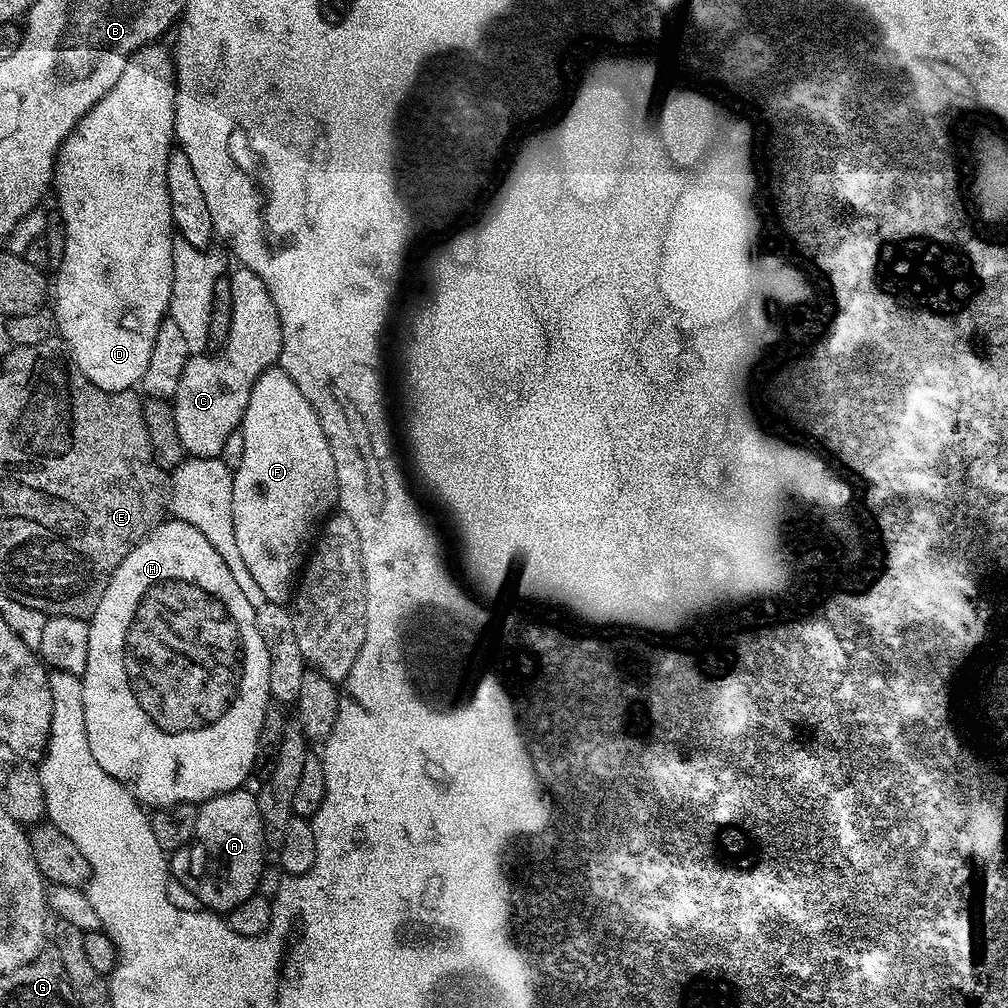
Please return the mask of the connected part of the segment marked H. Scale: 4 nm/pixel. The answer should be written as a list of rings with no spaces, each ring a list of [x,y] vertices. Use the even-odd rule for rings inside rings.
[[[165,518],[134,546],[134,550],[130,550],[130,554],[126,554],[126,558],[122,558],[98,602],[98,610],[94,610],[88,620],[90,650],[86,654],[86,670],[82,677],[82,714],[86,718],[90,754],[94,754],[98,766],[106,770],[110,778],[124,785],[140,805],[152,810],[175,804],[199,806],[218,794],[245,787],[249,783],[248,775],[253,775],[256,767],[258,738],[264,711],[270,703],[270,658],[266,642],[262,642],[262,634],[258,634],[256,608],[248,601],[243,586],[236,581],[222,553],[220,548],[210,546],[206,534],[188,522]]]

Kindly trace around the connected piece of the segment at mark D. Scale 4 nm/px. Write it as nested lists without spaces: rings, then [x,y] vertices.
[[[163,43],[148,44],[139,48],[126,62],[126,70],[122,70],[122,78],[114,82],[114,90],[102,97],[94,107],[76,123],[74,130],[62,142],[56,155],[56,168],[52,172],[52,188],[56,192],[58,214],[64,220],[66,242],[64,243],[64,257],[58,261],[60,273],[54,276],[54,300],[56,296],[55,331],[59,339],[72,354],[72,360],[104,392],[127,392],[139,385],[141,378],[150,366],[150,350],[154,350],[154,334],[158,334],[161,320],[168,316],[168,303],[174,286],[174,250],[172,242],[174,229],[172,227],[172,207],[170,194],[166,186],[166,166],[170,149],[174,144],[176,134],[176,65],[171,51],[163,48]]]

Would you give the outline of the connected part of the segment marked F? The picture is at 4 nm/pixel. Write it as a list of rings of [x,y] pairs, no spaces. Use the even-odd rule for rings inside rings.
[[[279,366],[268,368],[260,375],[258,382],[254,382],[254,390],[250,390],[250,402],[246,406],[242,431],[242,462],[234,470],[233,478],[234,551],[240,555],[249,578],[264,595],[263,599],[268,602],[284,602],[293,591],[294,581],[302,568],[306,545],[314,529],[318,522],[323,521],[337,507],[334,454],[330,454],[330,442],[322,430],[322,422],[314,406],[306,402],[302,390],[294,386],[294,378],[290,378],[290,374],[286,374]]]

